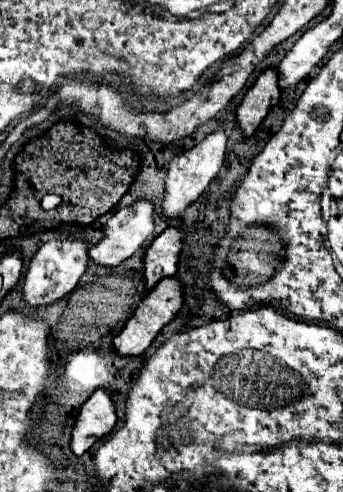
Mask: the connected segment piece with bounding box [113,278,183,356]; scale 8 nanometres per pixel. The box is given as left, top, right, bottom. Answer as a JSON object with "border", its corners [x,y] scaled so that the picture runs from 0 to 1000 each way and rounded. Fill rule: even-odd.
{"border":[[[481,565],[475,573],[464,573],[405,614],[405,622],[388,634],[388,642],[370,650],[364,667],[335,683],[335,691],[329,691],[335,720],[347,720],[347,724],[405,724],[405,720],[417,720],[440,703],[440,695],[464,679],[464,671],[504,650],[504,642],[522,634],[528,622],[534,622],[534,581],[522,577],[522,569]]]}

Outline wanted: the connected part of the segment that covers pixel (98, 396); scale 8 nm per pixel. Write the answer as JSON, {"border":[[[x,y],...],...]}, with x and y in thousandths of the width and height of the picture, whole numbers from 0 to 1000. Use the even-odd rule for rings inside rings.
{"border":[[[283,793],[271,805],[236,825],[236,837],[219,854],[219,870],[207,878],[207,919],[219,927],[248,923],[283,894],[329,874],[341,858],[329,813],[318,797]]]}

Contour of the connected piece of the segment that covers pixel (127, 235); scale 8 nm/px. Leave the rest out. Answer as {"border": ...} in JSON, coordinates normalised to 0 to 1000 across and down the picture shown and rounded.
{"border":[[[399,407],[388,411],[376,423],[347,423],[329,443],[318,443],[294,488],[265,500],[265,528],[283,541],[306,541],[306,545],[341,545],[353,533],[364,533],[370,524],[382,524],[394,516],[394,508],[405,508],[417,496],[429,496],[440,488],[452,451],[446,451],[446,411],[440,407]]]}

